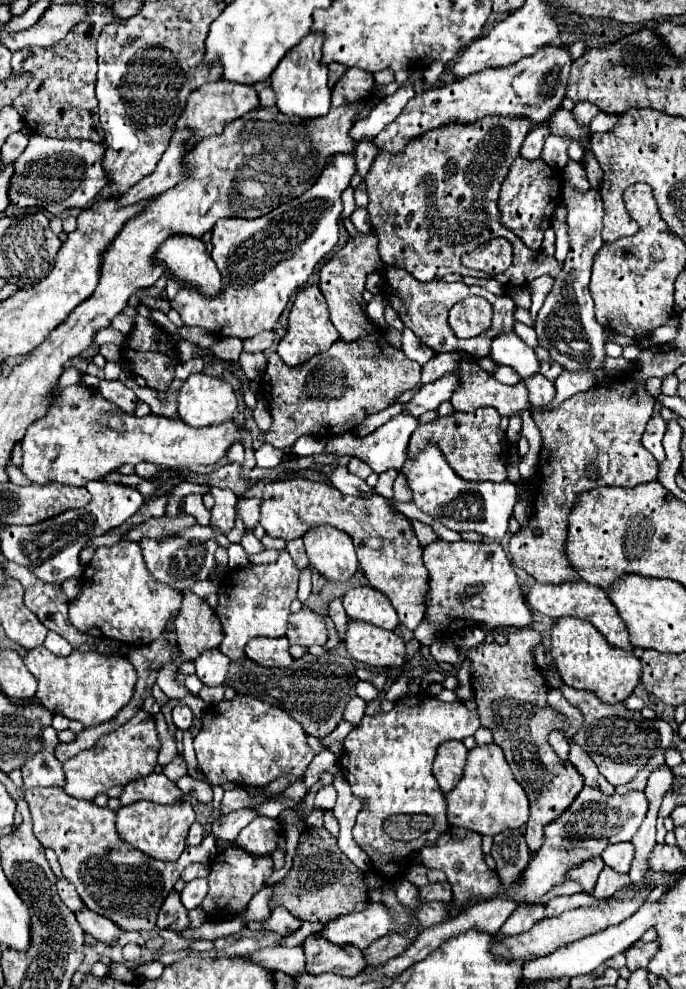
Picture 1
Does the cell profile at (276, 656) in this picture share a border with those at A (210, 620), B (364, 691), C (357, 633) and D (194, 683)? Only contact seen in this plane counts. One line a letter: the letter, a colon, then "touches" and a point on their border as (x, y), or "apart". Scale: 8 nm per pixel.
A: apart
B: apart
C: apart
D: apart

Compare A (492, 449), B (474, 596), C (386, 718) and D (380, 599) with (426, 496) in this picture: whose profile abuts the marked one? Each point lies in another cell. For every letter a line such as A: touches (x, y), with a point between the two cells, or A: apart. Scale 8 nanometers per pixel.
A: touches (453, 467)
B: touches (492, 541)
C: apart
D: apart

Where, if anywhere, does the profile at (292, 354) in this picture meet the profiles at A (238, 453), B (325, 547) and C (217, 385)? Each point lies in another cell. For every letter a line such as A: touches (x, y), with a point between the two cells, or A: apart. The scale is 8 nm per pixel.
A: apart
B: apart
C: apart

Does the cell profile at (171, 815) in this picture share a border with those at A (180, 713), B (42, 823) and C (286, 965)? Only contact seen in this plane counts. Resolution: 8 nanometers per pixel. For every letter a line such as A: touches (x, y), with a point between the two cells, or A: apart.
A: apart
B: touches (141, 850)
C: apart

